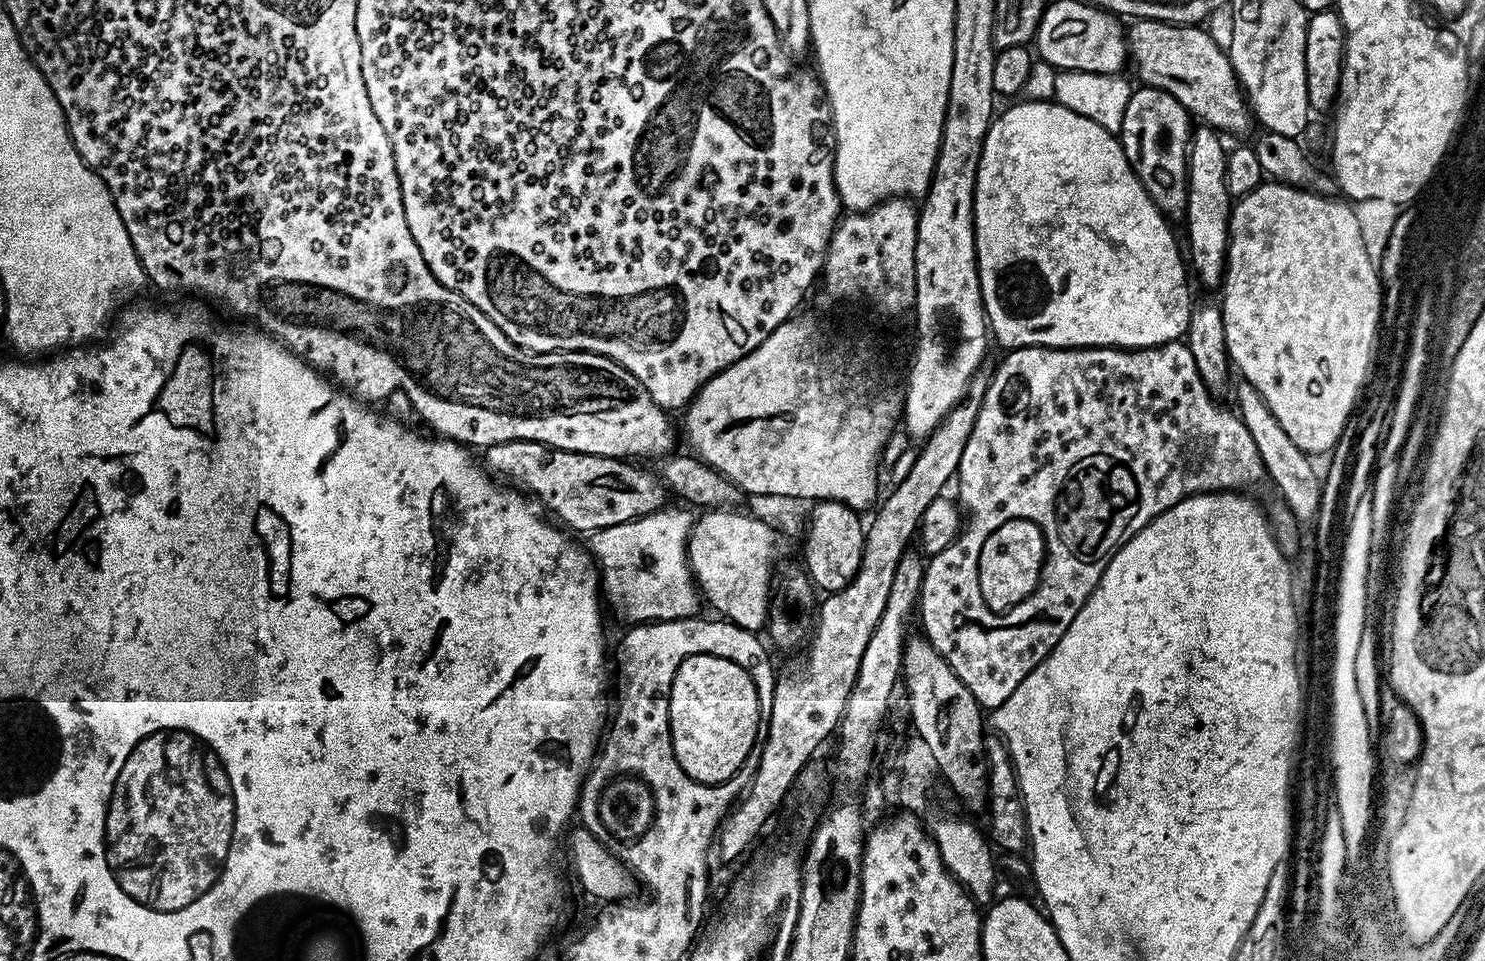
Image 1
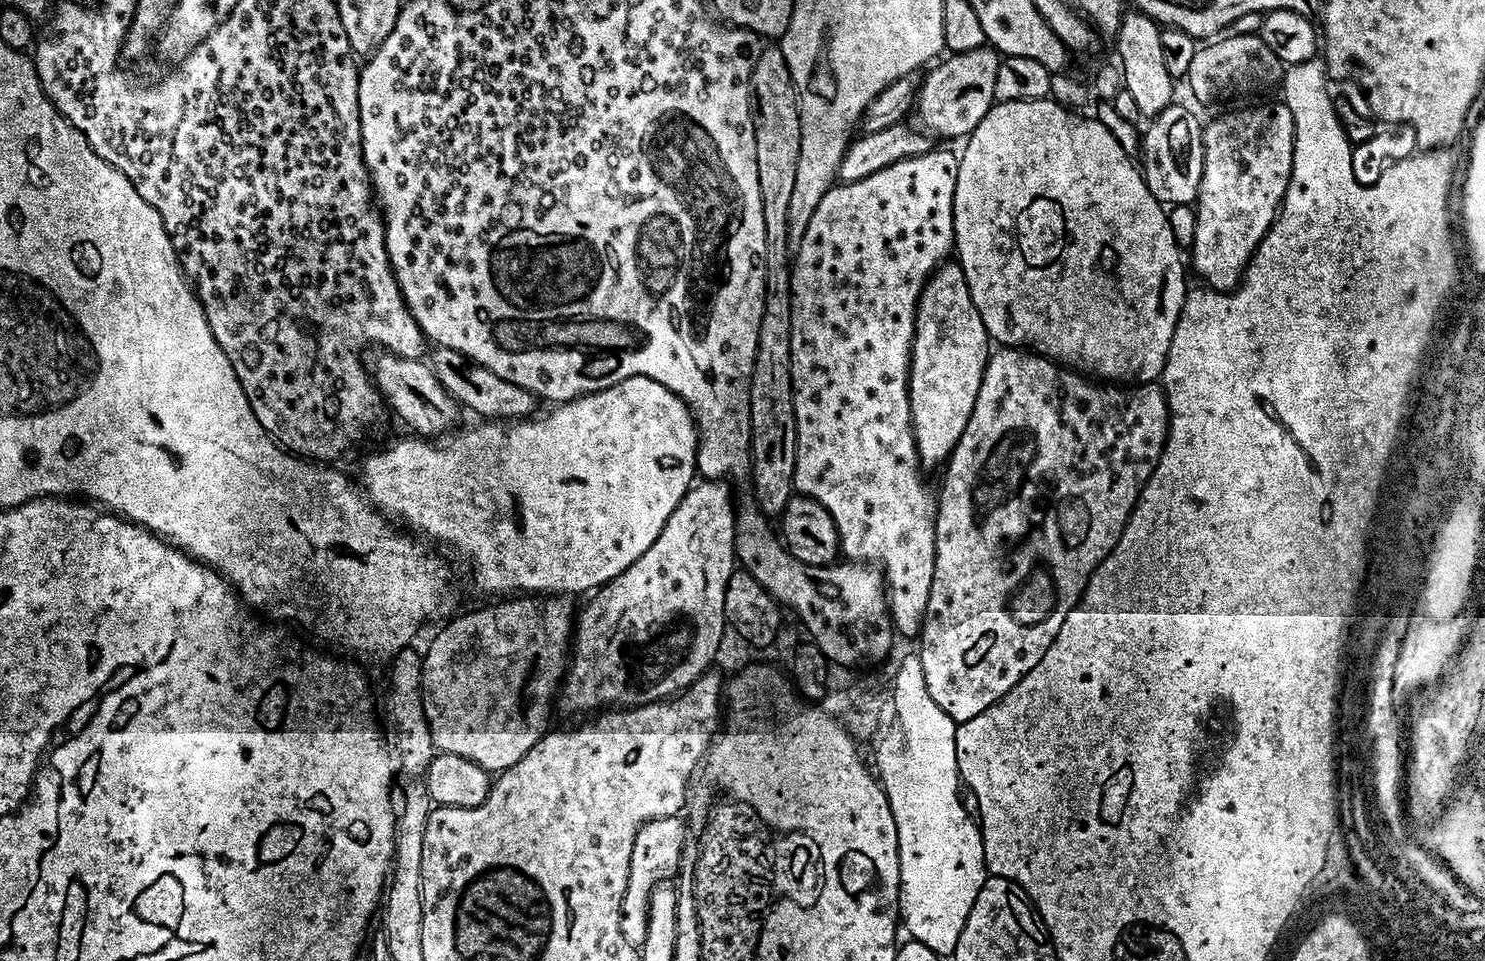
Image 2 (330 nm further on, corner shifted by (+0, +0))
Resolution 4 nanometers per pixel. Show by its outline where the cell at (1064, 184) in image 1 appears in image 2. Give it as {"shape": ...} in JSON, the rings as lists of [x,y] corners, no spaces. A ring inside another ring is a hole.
{"shape":[[[1051,98],[1027,100],[1026,102],[997,102],[992,105],[992,109],[988,111],[986,118],[982,118],[982,122],[978,122],[978,126],[971,136],[967,137],[965,144],[968,145],[965,146],[964,152],[959,153],[958,182],[954,186],[954,234],[956,235],[954,256],[966,274],[966,282],[970,286],[970,298],[974,298],[974,306],[978,306],[978,314],[982,316],[982,322],[986,326],[988,335],[995,343],[997,340],[997,345],[1031,350],[1038,356],[1047,356],[1049,360],[1073,372],[1079,372],[1100,382],[1127,382],[1132,386],[1150,384],[1159,381],[1164,375],[1164,363],[1166,362],[1166,354],[1170,350],[1170,338],[1174,338],[1174,326],[1178,322],[1180,311],[1184,305],[1186,287],[1184,288],[1184,264],[1180,261],[1182,249],[1176,243],[1174,230],[1170,230],[1165,205],[1159,204],[1154,198],[1154,194],[1150,194],[1150,190],[1144,181],[1143,171],[1138,167],[1137,161],[1136,164],[1132,161],[1133,157],[1118,142],[1118,138],[1114,138],[1114,134],[1110,134],[1110,130],[1106,130],[1106,126],[1102,126],[1099,120],[1095,118],[1087,120],[1086,117],[1080,115],[1084,114],[1077,114]]]}

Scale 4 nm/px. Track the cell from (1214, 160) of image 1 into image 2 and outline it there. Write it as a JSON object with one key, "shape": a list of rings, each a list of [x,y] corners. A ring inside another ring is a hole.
{"shape":[[[1135,10],[1125,11],[1120,22],[1120,33],[1116,36],[1116,52],[1120,55],[1118,65],[1123,72],[1123,91],[1129,92],[1134,97],[1141,117],[1157,116],[1174,103],[1172,96],[1174,79],[1167,70],[1163,58],[1161,25],[1146,14]]]}

